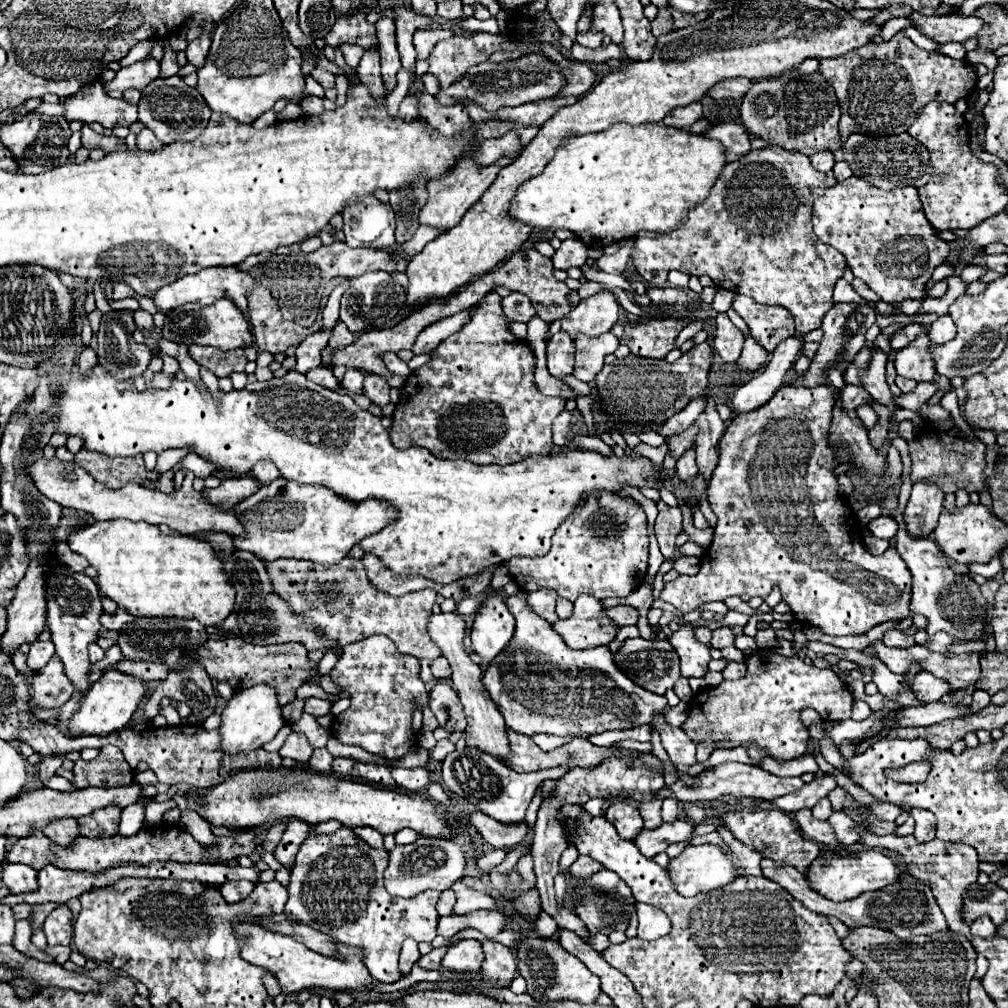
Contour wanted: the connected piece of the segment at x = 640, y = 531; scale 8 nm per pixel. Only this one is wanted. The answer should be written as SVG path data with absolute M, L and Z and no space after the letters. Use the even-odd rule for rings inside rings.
M597 496L597 500L589 500L589 504L581 504L573 514L555 530L553 546L547 556L535 560L509 560L505 566L509 568L511 578L525 592L535 592L539 588L553 588L561 598L575 602L581 594L591 594L599 600L611 596L629 596L635 588L639 588L647 574L647 552L649 552L649 536L647 536L647 518L643 508L631 498L617 496Z

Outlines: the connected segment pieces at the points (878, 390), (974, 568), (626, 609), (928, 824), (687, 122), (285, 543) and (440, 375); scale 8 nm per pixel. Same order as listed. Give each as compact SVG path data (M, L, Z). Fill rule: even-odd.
M875 350L871 354L867 370L861 372L861 384L873 396L875 402L895 408L893 394L889 392L889 386L885 382L885 362L887 362L887 354L883 354L881 350Z
M998 556L992 558L987 564L971 563L968 565L968 568L972 573L980 574L985 578L993 578L1003 569L1001 560Z
M617 606L617 620L619 620L619 626L625 626L625 624L637 624L639 620L639 612L631 606Z
M913 808L911 816L917 822L915 824L915 832L913 832L913 836L917 838L917 842L921 842L921 844L923 842L931 842L935 838L935 824L937 824L933 812L921 810L921 808Z
M691 102L689 106L683 108L675 108L673 112L669 112L663 120L665 126L675 126L675 128L689 128L693 122L697 122L703 116L703 106L701 102Z
M277 478L259 488L235 512L249 532L243 538L235 538L239 550L247 550L263 560L295 558L319 564L341 562L355 544L397 520L397 510L385 500L351 502L321 484L301 484L285 478ZM253 524L255 534L251 534Z
M489 292L471 308L469 322L459 332L445 338L431 352L431 360L427 364L413 370L401 388L401 398L391 418L393 422L387 428L395 448L421 446L437 458L457 458L477 464L513 464L531 454L551 454L551 422L563 412L565 400L547 398L535 388L533 370L537 358L525 340L523 344L509 342L521 338L517 338L507 324L509 320L501 308L501 296L497 292Z

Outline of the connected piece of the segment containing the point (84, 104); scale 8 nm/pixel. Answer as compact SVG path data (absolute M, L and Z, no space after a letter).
M85 84L73 98L65 102L65 118L67 120L81 120L83 124L99 122L103 128L117 128L117 126L131 126L139 120L137 106L123 100L111 98L103 94L103 84Z

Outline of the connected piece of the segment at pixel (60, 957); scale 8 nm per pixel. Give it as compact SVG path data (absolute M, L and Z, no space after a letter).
M47 946L47 954L51 954L57 964L65 964L69 960L71 948L69 946Z

